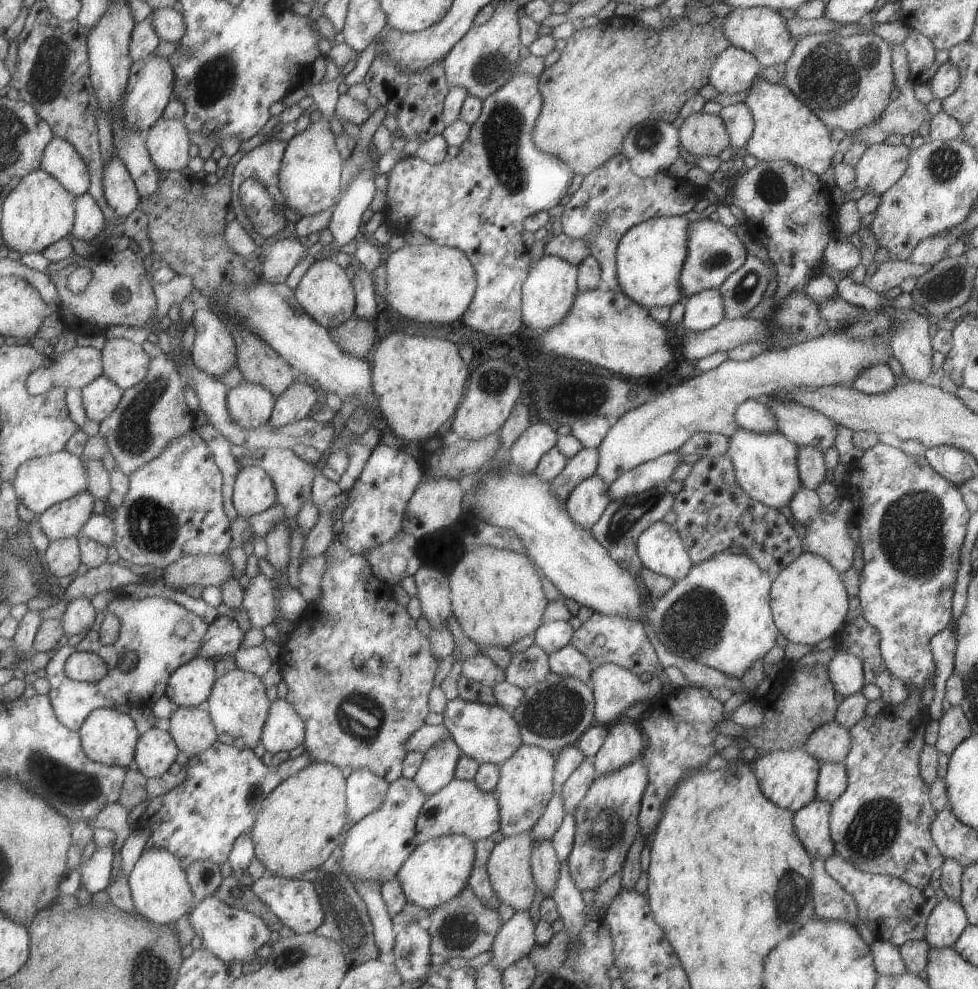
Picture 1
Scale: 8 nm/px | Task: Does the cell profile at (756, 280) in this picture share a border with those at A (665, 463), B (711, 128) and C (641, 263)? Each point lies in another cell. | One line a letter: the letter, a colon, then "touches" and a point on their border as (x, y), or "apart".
A: apart
B: apart
C: apart

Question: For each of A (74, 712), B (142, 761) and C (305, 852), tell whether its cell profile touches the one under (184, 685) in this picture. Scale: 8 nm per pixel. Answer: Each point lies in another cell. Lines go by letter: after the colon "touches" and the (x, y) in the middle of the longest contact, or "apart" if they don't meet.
A: touches (176, 670)
B: apart
C: apart

